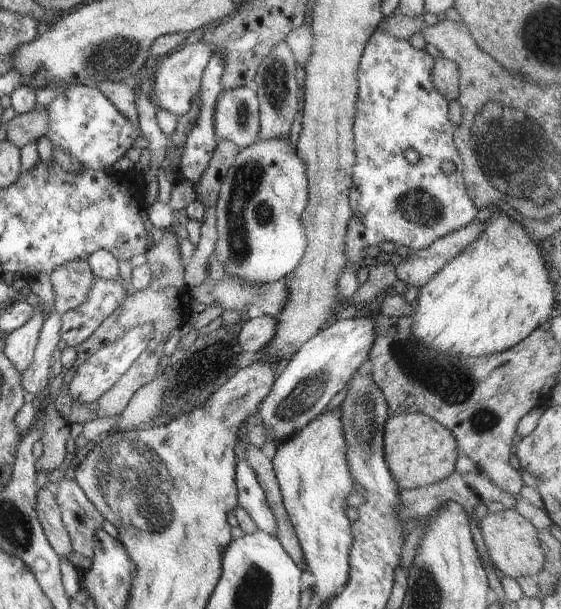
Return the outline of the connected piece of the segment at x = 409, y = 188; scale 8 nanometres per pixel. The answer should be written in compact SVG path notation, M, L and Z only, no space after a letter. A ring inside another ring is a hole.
M376 30L366 42L358 65L359 87L353 124L356 164L349 190L352 218L348 220L344 238L346 259L354 266L360 267L359 262L365 258L362 240L368 236L368 230L376 230L376 240L394 242L417 251L476 220L479 208L466 192L464 162L454 140L456 126L448 118L449 101L436 90L432 82L432 68L434 58L425 49L414 48L408 38L396 38L388 32ZM407 150L418 154L419 160L415 164L406 159ZM446 162L454 166L454 170L448 174L444 172Z

